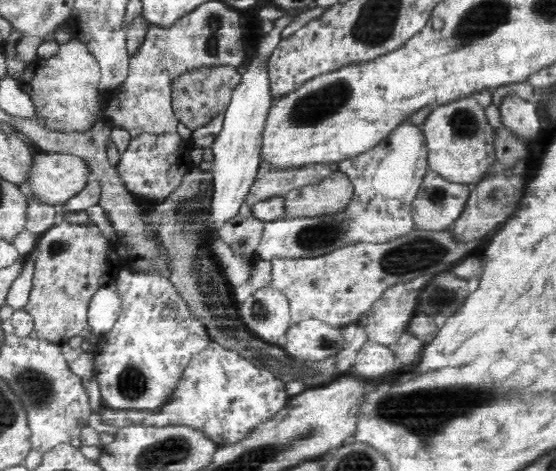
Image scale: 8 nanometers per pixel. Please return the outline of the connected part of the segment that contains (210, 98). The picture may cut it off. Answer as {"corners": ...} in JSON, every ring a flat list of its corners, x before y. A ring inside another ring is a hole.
{"corners":[[220,68,220,72,204,72,204,76,188,76,176,84,176,118,192,131,212,122,212,118,224,112,231,104,231,96,240,84,241,75,232,68]]}

